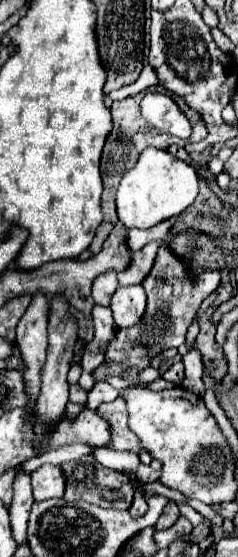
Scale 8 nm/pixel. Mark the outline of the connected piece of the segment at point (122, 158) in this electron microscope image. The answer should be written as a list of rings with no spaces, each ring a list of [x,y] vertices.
[[[169,92],[169,96],[172,97],[172,99],[178,103],[178,107],[188,115],[188,119],[190,119],[190,123],[192,123],[192,127],[194,127],[194,133],[192,133],[188,139],[170,137],[170,135],[166,135],[166,133],[160,133],[160,131],[154,129],[152,125],[144,123],[144,119],[142,119],[142,115],[140,115],[140,107],[138,107],[138,103],[140,103],[140,99],[144,97],[144,93],[138,93],[138,95],[128,97],[128,99],[124,99],[124,101],[114,101],[112,107],[110,107],[110,111],[112,111],[112,121],[114,121],[114,129],[112,129],[112,133],[110,133],[106,145],[104,145],[102,165],[100,165],[100,167],[102,167],[102,181],[104,181],[104,193],[102,193],[102,211],[104,211],[104,219],[102,219],[100,227],[96,229],[96,237],[94,237],[92,245],[90,245],[90,251],[92,251],[92,253],[98,253],[98,251],[100,251],[104,239],[110,235],[112,227],[114,227],[116,221],[118,221],[114,195],[116,195],[116,189],[118,189],[118,183],[120,183],[122,175],[124,175],[128,169],[132,169],[132,167],[136,165],[136,159],[140,157],[140,153],[142,153],[144,149],[148,149],[148,147],[166,149],[166,147],[172,145],[172,143],[184,147],[186,143],[198,143],[198,141],[206,139],[206,135],[208,135],[208,129],[206,129],[206,123],[202,121],[202,117],[200,117],[194,109],[190,109],[182,97],[178,97],[178,95],[171,92]]]

